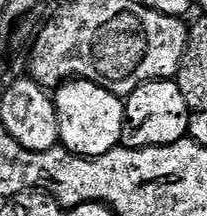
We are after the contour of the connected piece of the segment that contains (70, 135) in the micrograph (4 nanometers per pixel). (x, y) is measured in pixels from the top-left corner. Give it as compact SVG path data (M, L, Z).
M72 80L63 83L53 94L57 108L57 124L59 125L59 140L62 149L72 150L86 158L105 156L105 152L115 149L123 141L123 108L124 99L120 95L109 92L92 82Z

